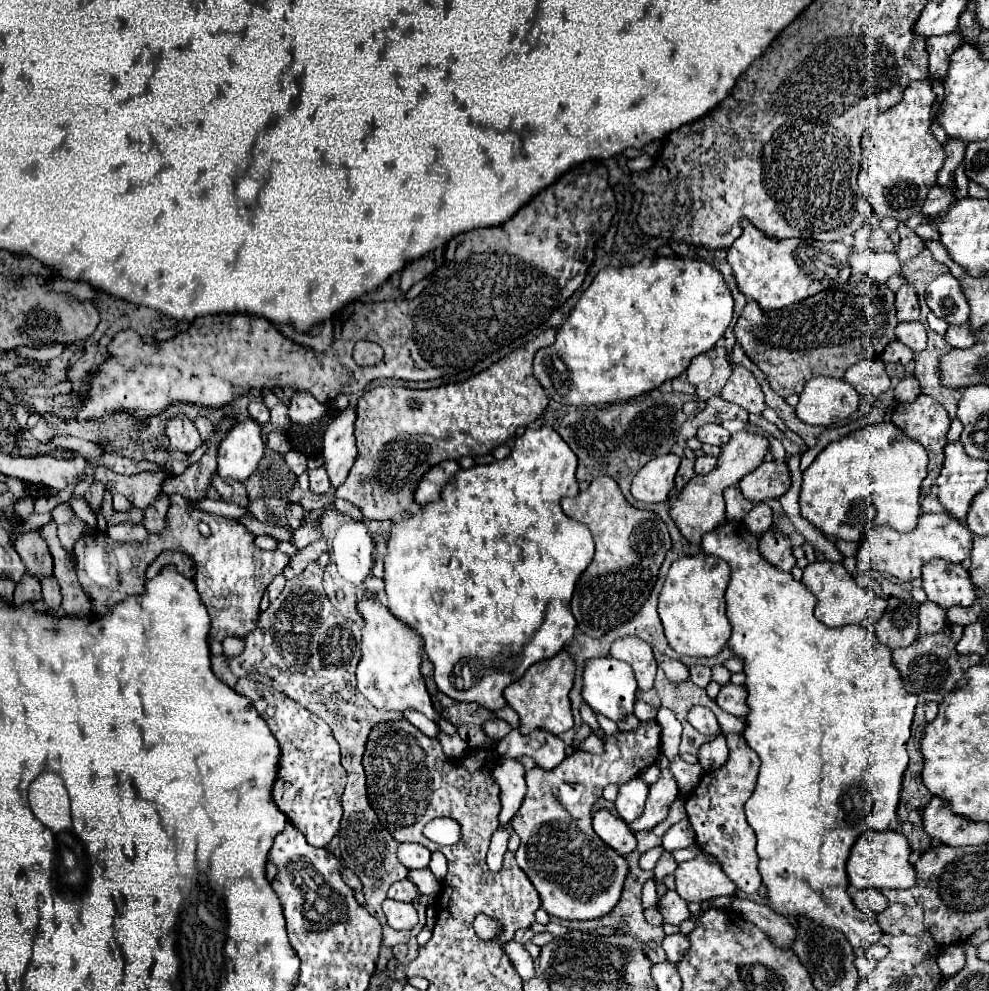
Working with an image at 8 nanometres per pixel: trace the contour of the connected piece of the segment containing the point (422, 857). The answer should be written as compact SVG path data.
M401 843L397 849L397 859L405 865L405 867L413 867L413 869L421 869L429 865L431 853L419 845L419 843Z

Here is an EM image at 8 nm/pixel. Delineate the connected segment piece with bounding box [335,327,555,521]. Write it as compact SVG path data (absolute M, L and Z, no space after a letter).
M547 329L533 341L509 353L505 359L493 363L489 369L461 381L433 389L407 389L381 385L359 397L359 411L355 423L357 459L349 471L347 481L335 491L335 497L351 501L367 519L393 521L405 513L413 503L413 491L417 481L437 463L445 459L459 459L463 455L487 455L497 445L515 437L517 429L531 425L547 407L549 397L533 375L533 355L541 347L549 347L555 341L555 329Z

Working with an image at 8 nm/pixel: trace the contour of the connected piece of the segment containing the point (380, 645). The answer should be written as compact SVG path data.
M363 593L363 597L357 601L357 611L365 621L361 629L363 655L355 669L357 689L377 709L389 709L399 713L405 709L415 709L435 721L439 715L433 709L431 697L425 689L425 681L421 675L421 657L423 657L421 637L417 637L417 633L411 631L409 625L397 619L389 611L389 607L379 601L379 597L369 597L367 593Z

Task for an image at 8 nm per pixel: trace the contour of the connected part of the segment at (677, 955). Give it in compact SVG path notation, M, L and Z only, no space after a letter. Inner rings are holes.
M675 933L675 935L667 935L663 939L663 951L667 955L667 961L671 963L677 963L677 959L681 959L681 955L685 955L685 951L689 949L689 941L685 935L681 933Z

